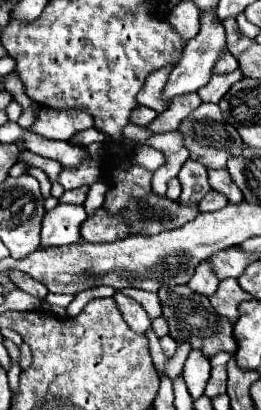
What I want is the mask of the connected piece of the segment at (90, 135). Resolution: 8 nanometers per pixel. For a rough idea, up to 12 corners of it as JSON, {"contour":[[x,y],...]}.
{"contour":[[95,127],[76,133],[71,138],[84,147],[93,142],[108,140],[104,132]]}

